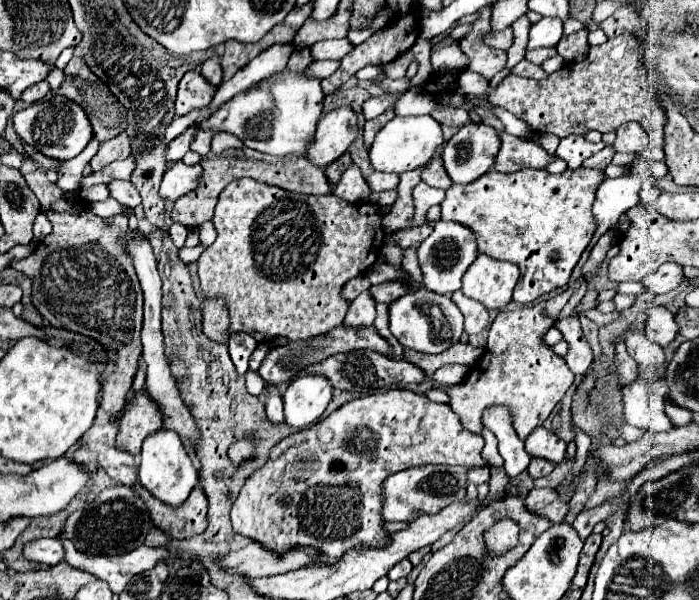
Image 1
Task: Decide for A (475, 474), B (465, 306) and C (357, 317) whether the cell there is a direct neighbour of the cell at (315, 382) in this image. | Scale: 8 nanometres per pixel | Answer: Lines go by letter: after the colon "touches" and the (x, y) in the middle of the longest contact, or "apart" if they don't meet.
A: apart
B: apart
C: apart

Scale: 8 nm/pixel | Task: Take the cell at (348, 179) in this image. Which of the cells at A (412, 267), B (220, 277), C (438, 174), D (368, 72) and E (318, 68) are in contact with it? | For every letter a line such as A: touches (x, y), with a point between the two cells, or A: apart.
A: apart
B: touches (346, 200)
C: apart
D: apart
E: apart

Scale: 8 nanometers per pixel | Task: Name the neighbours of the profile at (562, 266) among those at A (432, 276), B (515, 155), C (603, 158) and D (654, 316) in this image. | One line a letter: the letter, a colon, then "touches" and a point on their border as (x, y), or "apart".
A: touches (468, 227)
B: touches (518, 170)
C: touches (592, 168)
D: apart

